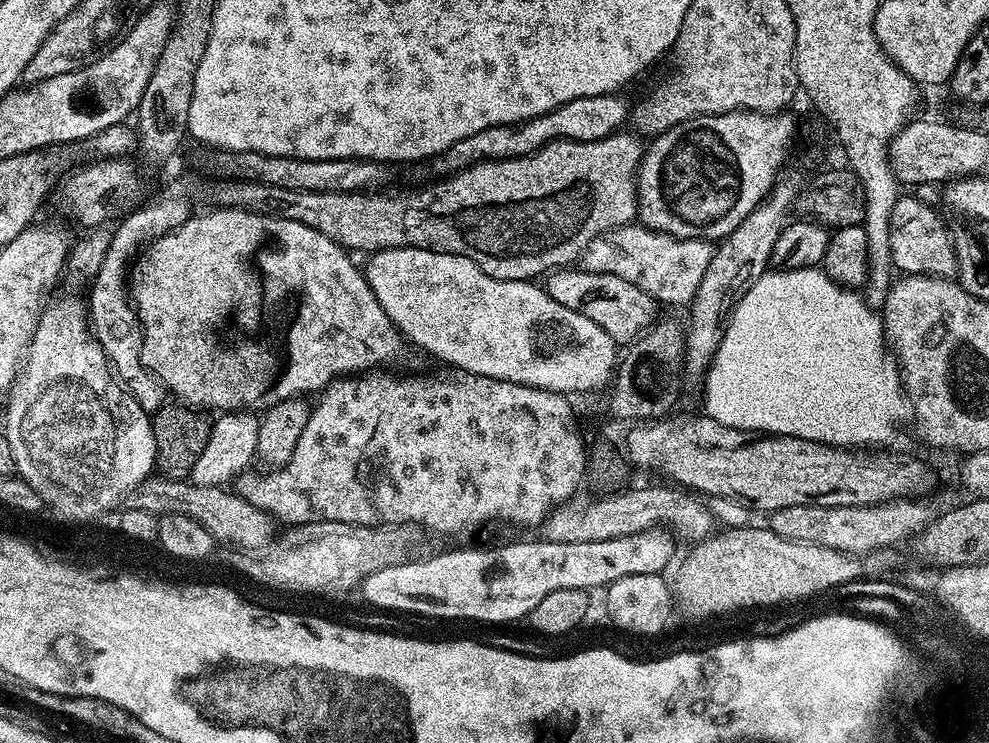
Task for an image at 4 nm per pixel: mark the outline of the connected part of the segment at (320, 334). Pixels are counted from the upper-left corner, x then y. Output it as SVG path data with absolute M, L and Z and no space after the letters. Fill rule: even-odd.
M217 206L212 210L213 212L204 212L201 216L189 215L184 224L174 228L167 236L153 239L134 264L134 307L143 332L143 362L159 376L161 383L179 403L197 410L220 408L218 410L221 413L273 408L275 404L291 396L307 397L308 392L323 393L333 380L388 366L399 354L401 332L392 323L386 310L382 310L361 265L359 268L351 260L353 257L342 245L334 243L327 234L320 233L310 225L277 214L264 215L246 208Z

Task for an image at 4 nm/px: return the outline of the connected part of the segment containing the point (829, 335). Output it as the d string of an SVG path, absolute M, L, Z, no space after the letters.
M786 268L768 270L764 275L755 277L753 284L744 289L743 296L728 318L728 327L718 346L716 356L708 365L702 381L704 387L704 404L707 415L731 428L753 434L771 434L773 436L797 436L803 440L813 440L819 444L832 444L835 448L863 449L865 446L888 446L896 436L900 423L909 419L910 405L904 395L904 386L900 378L897 361L886 351L886 337L881 313L867 303L859 291L843 284L836 284L828 273L815 268Z

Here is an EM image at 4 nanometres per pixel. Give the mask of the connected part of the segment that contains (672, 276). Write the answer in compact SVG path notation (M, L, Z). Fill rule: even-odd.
M633 222L623 228L613 228L603 238L592 241L587 251L582 254L584 271L601 276L617 276L622 282L630 282L638 286L638 290L646 290L646 294L656 297L661 305L691 305L694 294L702 282L702 274L706 274L706 266L710 262L714 248L707 240L677 240L665 232L654 232L650 228Z

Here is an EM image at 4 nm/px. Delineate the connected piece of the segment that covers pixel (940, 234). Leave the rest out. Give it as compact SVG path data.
M904 194L899 197L890 214L889 228L893 262L901 273L909 276L945 278L957 275L956 251L952 245L952 233L945 217L939 211L937 212L926 201L919 200L916 196Z

